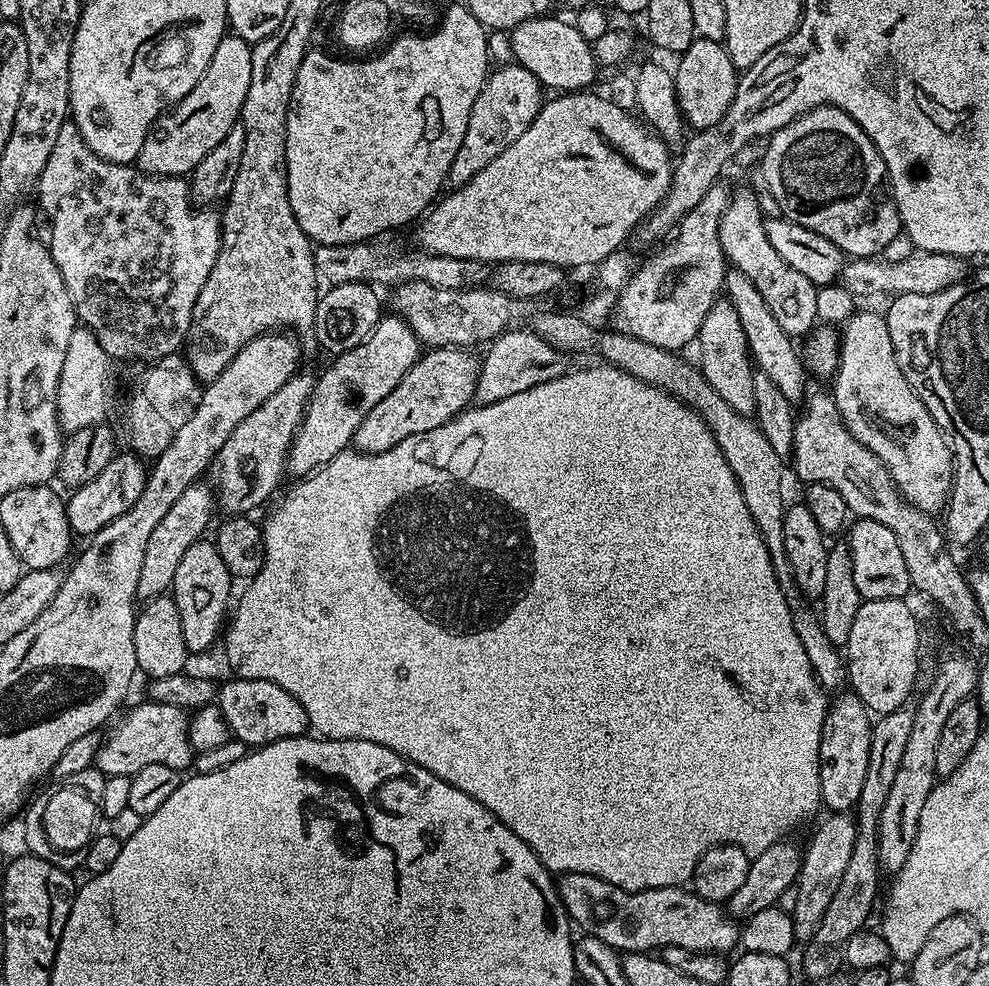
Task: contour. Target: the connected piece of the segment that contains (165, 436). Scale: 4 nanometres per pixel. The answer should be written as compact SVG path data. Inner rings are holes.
M181 355L167 356L153 361L136 380L126 404L126 420L137 455L155 460L170 446L174 434L189 420L200 400L202 386Z

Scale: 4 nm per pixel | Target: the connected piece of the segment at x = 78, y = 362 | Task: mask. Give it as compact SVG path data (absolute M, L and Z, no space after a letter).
M77 326L66 346L66 362L58 378L56 395L56 413L65 433L82 430L82 426L94 426L107 417L104 415L112 404L112 367L113 361L106 350L102 350L95 334L88 328Z

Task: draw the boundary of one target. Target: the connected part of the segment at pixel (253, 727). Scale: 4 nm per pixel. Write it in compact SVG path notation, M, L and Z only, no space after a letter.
M231 678L218 688L218 703L222 718L226 718L228 731L235 739L249 746L278 742L282 738L303 736L309 731L306 710L294 694L265 680Z

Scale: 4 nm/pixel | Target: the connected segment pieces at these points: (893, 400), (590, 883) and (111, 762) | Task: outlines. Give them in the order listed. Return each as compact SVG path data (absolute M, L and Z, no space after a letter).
M856 310L842 324L840 332L840 361L836 374L831 381L830 395L838 406L838 414L844 419L844 425L886 466L894 486L900 493L918 506L923 512L939 513L948 503L948 493L952 491L952 449L944 431L934 422L930 410L918 398L918 394L910 386L906 374L902 374L902 366L898 366L898 358L894 350L894 342L890 342L888 321L876 312Z
M565 872L556 880L556 893L560 896L562 906L568 912L569 921L583 935L598 938L602 942L606 942L606 946L615 948L621 954L651 953L653 950L666 946L682 946L682 950L694 950L695 952L728 954L732 947L737 947L740 939L740 928L737 921L729 916L721 905L706 902L701 896L697 896L695 892L684 886L627 892L594 874Z
M143 703L137 708L130 709L128 713L125 711L107 729L108 736L106 732L101 739L95 767L99 768L105 777L133 776L145 766L158 766L159 764L177 770L187 769L191 765L194 753L188 737L189 713L183 708L169 704Z

